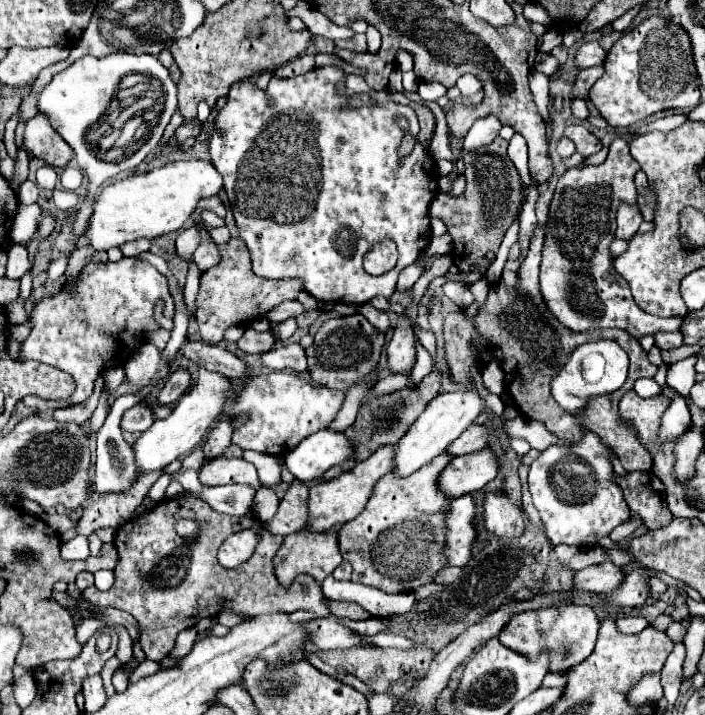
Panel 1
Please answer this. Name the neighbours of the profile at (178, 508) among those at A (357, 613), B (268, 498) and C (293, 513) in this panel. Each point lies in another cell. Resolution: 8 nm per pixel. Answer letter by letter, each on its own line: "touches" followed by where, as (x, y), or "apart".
A: touches (327, 606)
B: touches (256, 517)
C: touches (272, 533)

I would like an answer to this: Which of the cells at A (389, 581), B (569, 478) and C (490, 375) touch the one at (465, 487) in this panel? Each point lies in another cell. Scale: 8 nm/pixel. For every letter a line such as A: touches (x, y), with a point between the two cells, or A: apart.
A: touches (437, 480)
B: apart
C: apart

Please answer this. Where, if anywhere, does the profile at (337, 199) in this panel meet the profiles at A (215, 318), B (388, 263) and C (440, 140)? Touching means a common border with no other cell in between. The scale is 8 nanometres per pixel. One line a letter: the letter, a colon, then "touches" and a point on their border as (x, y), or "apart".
A: touches (263, 276)
B: touches (369, 250)
C: touches (431, 156)

